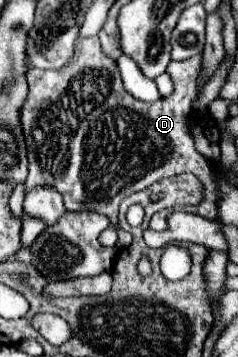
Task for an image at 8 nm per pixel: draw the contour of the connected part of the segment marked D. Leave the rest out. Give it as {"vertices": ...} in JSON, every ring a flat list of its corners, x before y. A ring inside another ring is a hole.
{"vertices":[[83,37,75,45,73,59,59,71,41,71,31,67,27,73,29,93,25,105,21,107,21,127,27,141,29,157,29,179,25,181,25,193,37,185,55,187,67,211,95,211,107,215,117,227,117,211,123,197,143,191,153,183,169,175,193,173,203,183,203,199,195,207,181,207,179,211,197,213,207,219,217,217,219,191,215,185,213,165,195,149,193,135,187,129,187,119,191,117,191,103,195,99,195,81,199,77,201,57,189,57,185,61,171,61,167,73,175,83,171,97,159,99,155,103,145,103,135,99,123,89,117,63,105,57,99,45,99,37]]}

